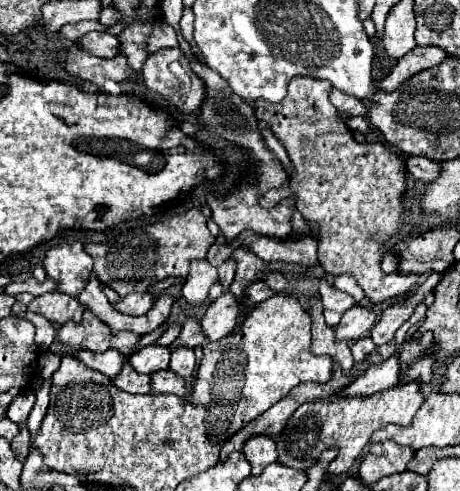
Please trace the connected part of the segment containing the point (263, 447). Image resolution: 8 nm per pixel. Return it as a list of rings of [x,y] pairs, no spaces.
[[[252,436],[242,450],[252,464],[252,474],[260,474],[264,466],[276,462],[276,442],[268,436]]]

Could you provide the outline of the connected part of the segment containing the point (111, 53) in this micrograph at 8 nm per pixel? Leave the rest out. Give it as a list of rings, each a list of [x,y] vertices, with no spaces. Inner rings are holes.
[[[90,32],[86,36],[82,36],[78,40],[78,46],[82,46],[84,50],[88,50],[90,54],[94,56],[100,56],[100,58],[114,58],[118,54],[118,38],[112,36],[112,34],[96,34],[96,32]]]

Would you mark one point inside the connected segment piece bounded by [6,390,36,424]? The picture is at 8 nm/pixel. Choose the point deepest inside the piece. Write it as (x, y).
(21, 407)

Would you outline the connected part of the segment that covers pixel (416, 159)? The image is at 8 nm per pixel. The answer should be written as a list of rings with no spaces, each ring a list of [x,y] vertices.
[[[410,156],[406,160],[406,170],[408,170],[408,174],[412,174],[414,178],[418,178],[422,182],[432,182],[432,178],[436,178],[436,174],[440,170],[440,162],[434,162],[426,156]]]

